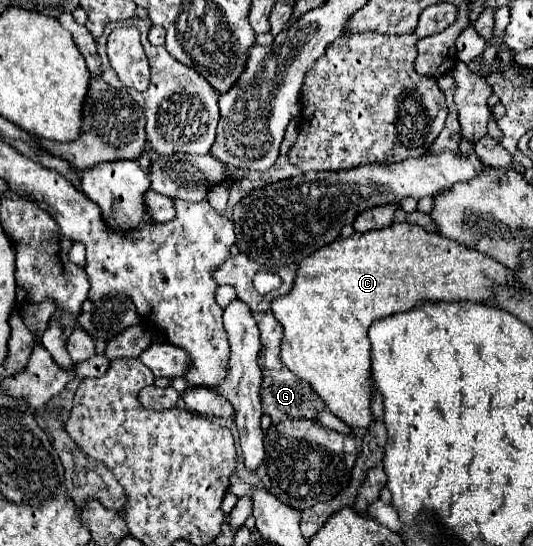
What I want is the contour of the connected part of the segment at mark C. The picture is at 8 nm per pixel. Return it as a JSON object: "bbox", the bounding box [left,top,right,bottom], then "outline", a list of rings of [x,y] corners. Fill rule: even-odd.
{"bbox":[272,223,516,427],"outline":[[[392,223],[382,229],[366,233],[352,233],[348,239],[338,239],[322,249],[314,251],[312,257],[302,259],[296,269],[294,287],[290,293],[272,301],[272,313],[284,327],[284,339],[280,357],[282,363],[312,385],[314,393],[324,401],[326,409],[342,419],[350,427],[368,427],[372,421],[370,395],[374,383],[370,379],[370,341],[368,327],[382,317],[398,311],[408,311],[422,301],[494,301],[492,285],[504,285],[516,281],[510,271],[488,255],[468,249],[452,239],[438,233],[428,233],[420,225]]]}

